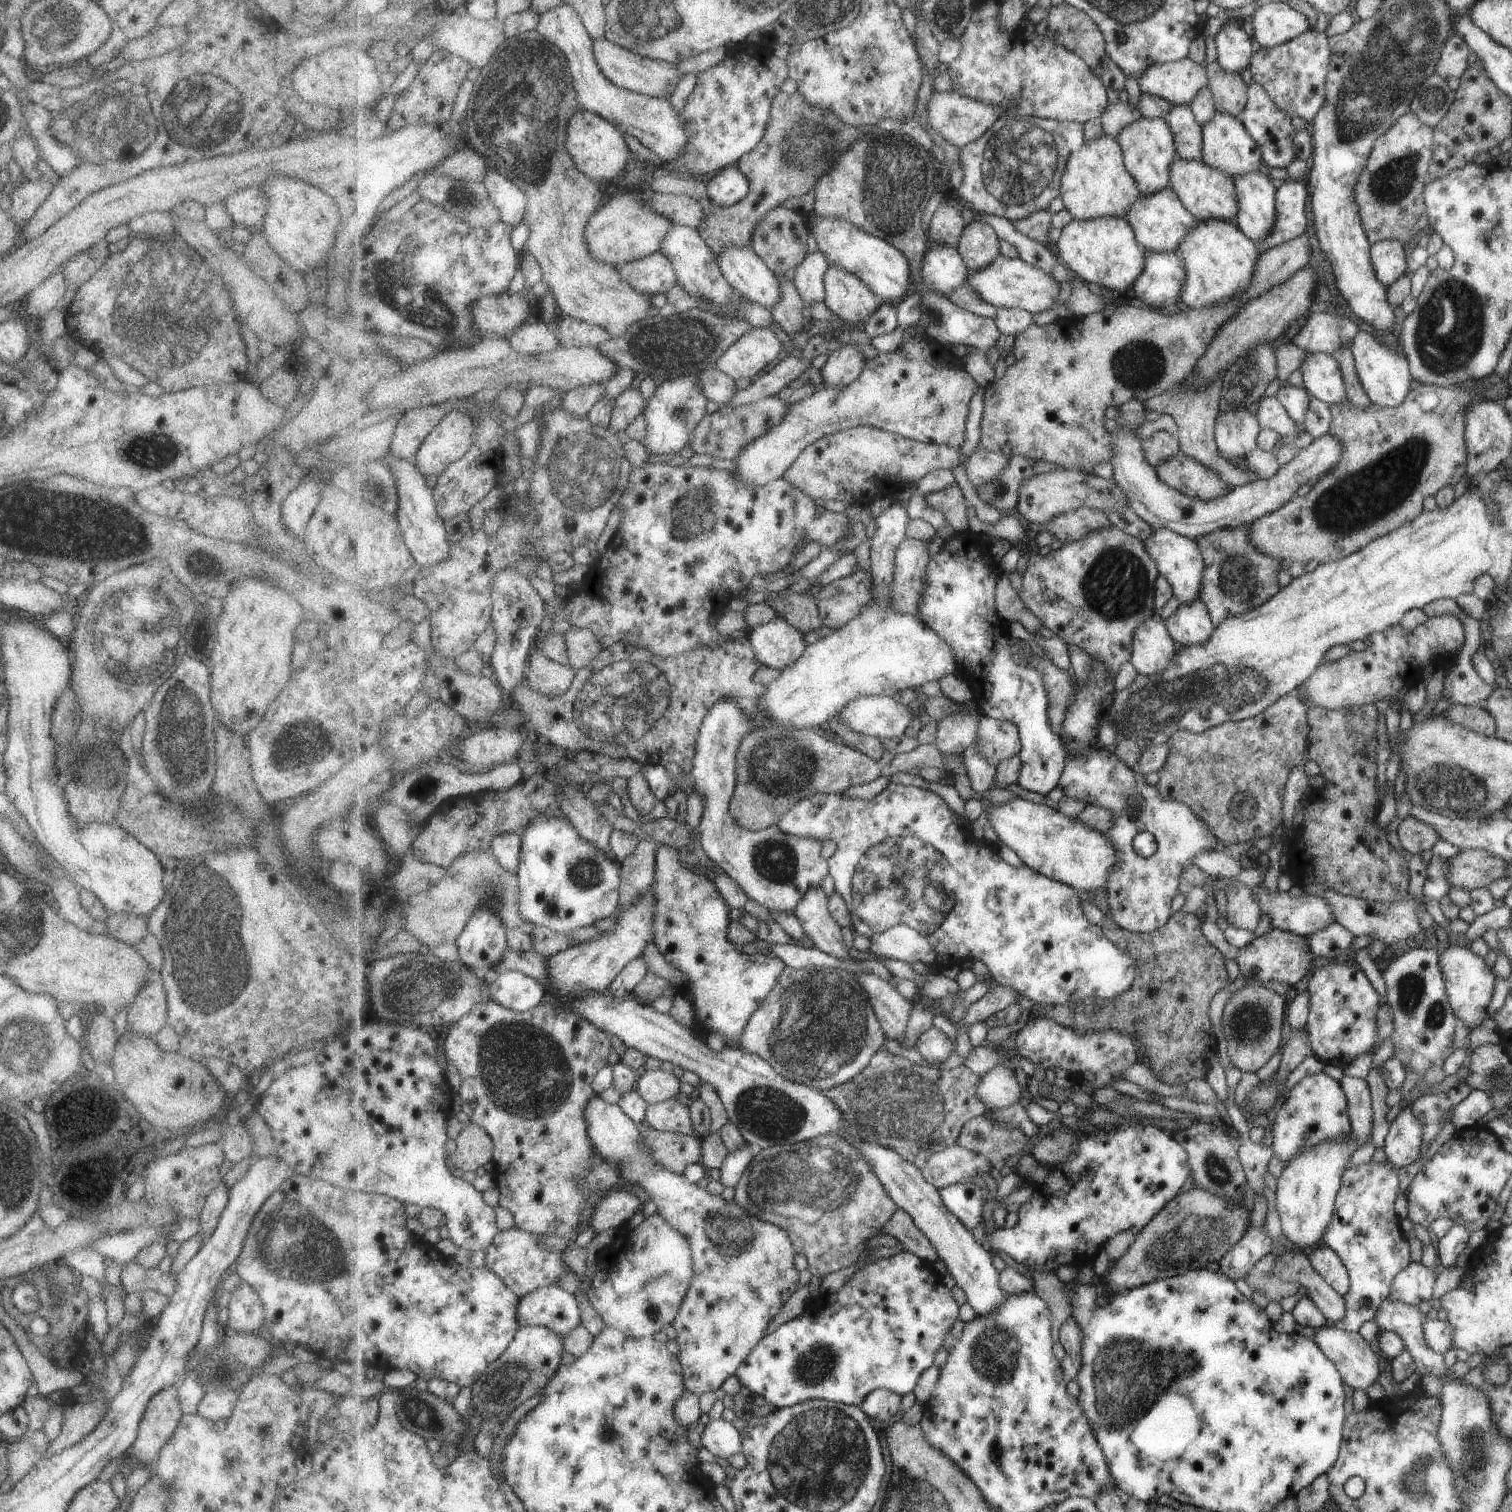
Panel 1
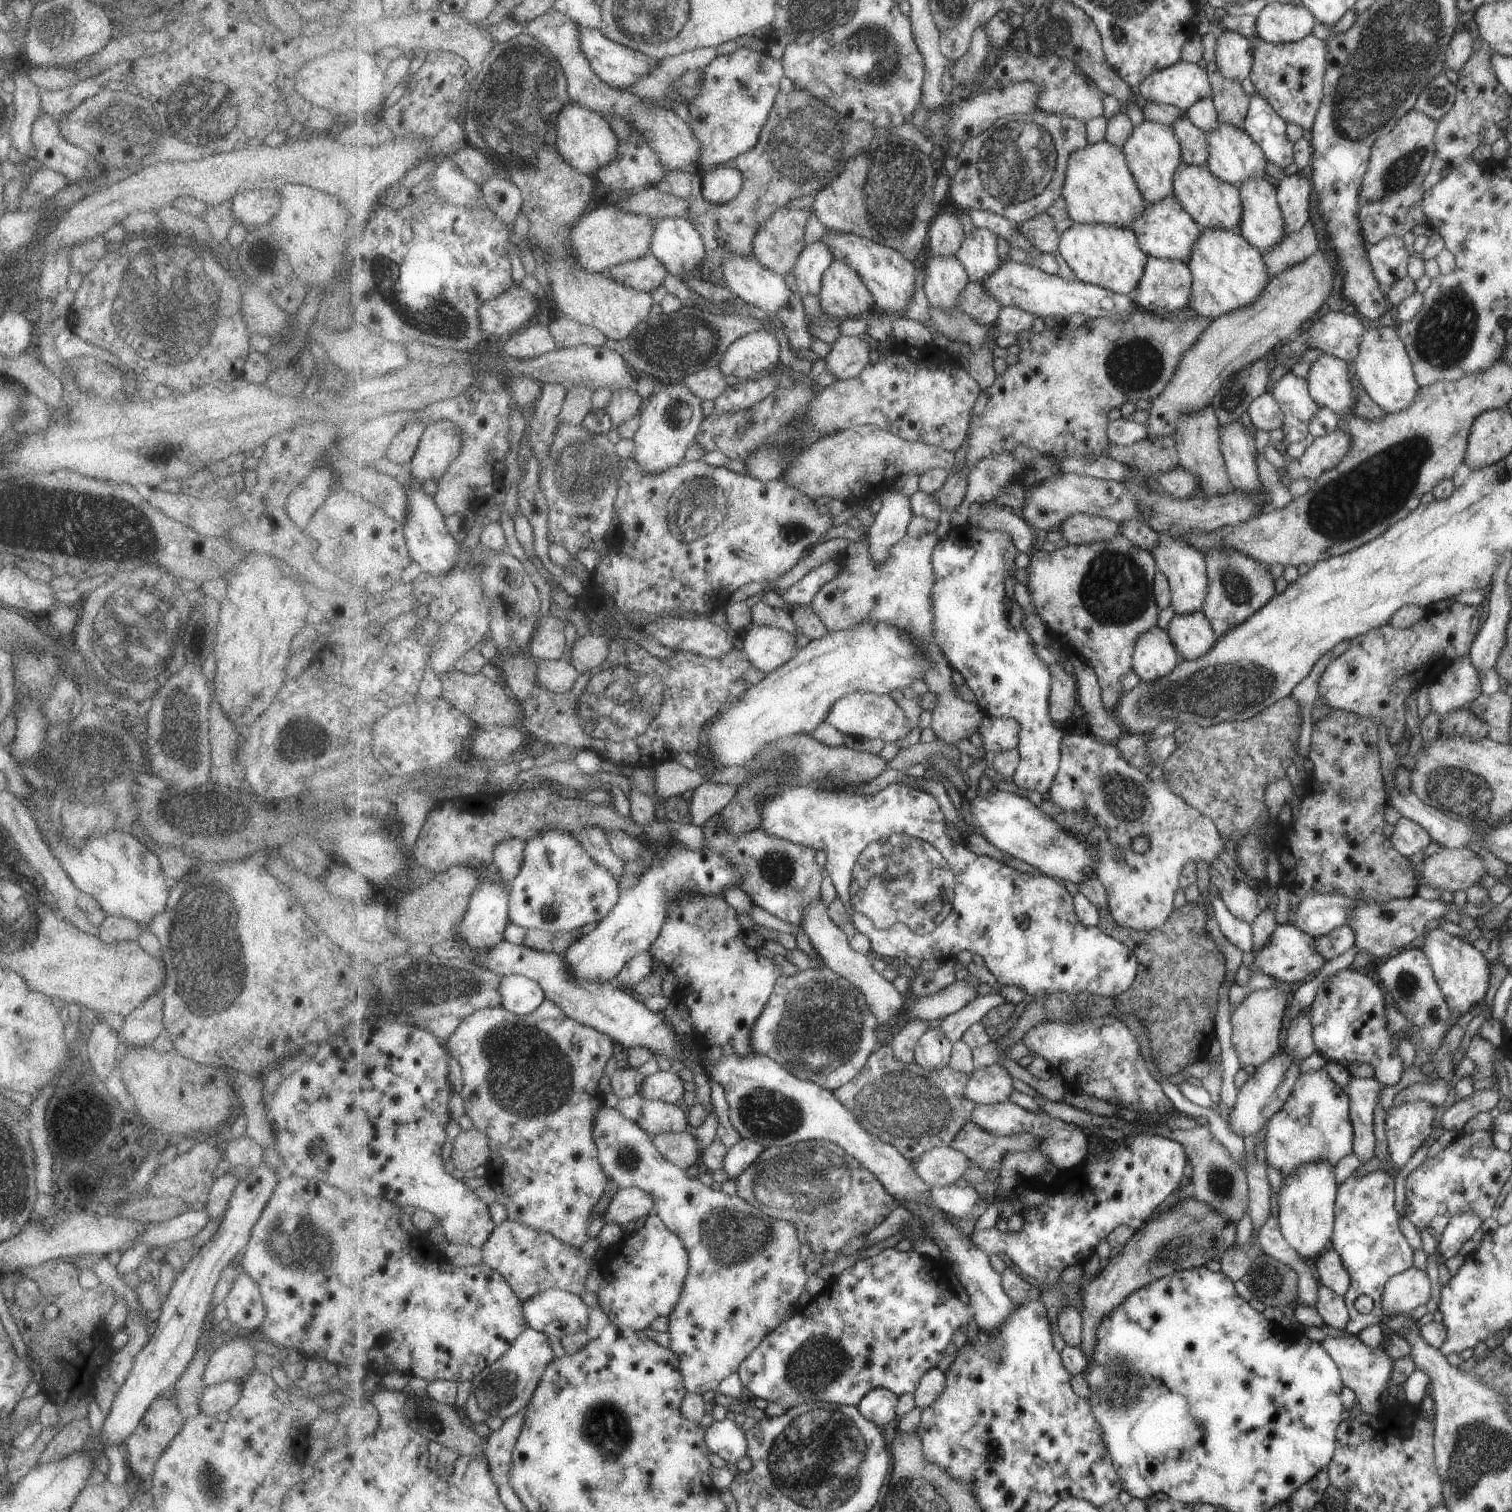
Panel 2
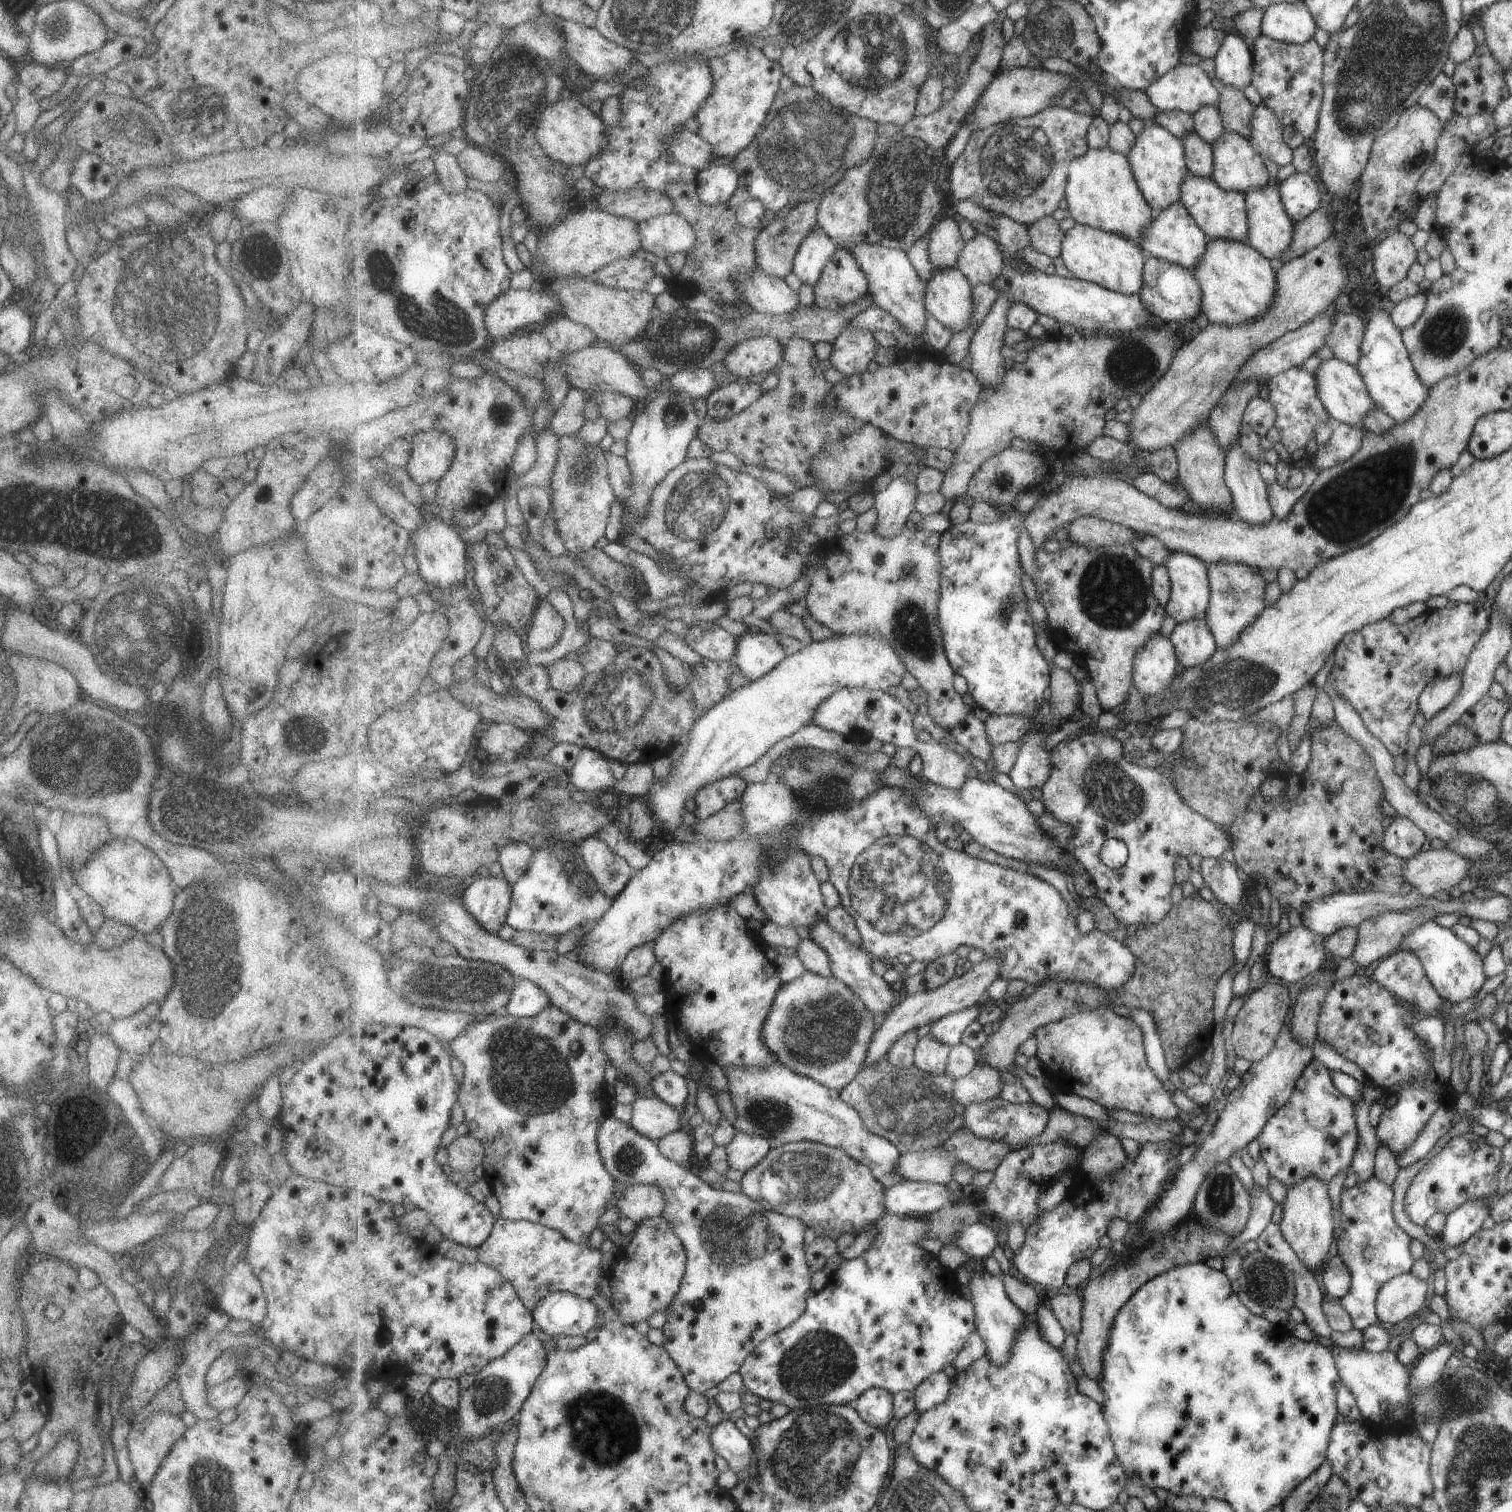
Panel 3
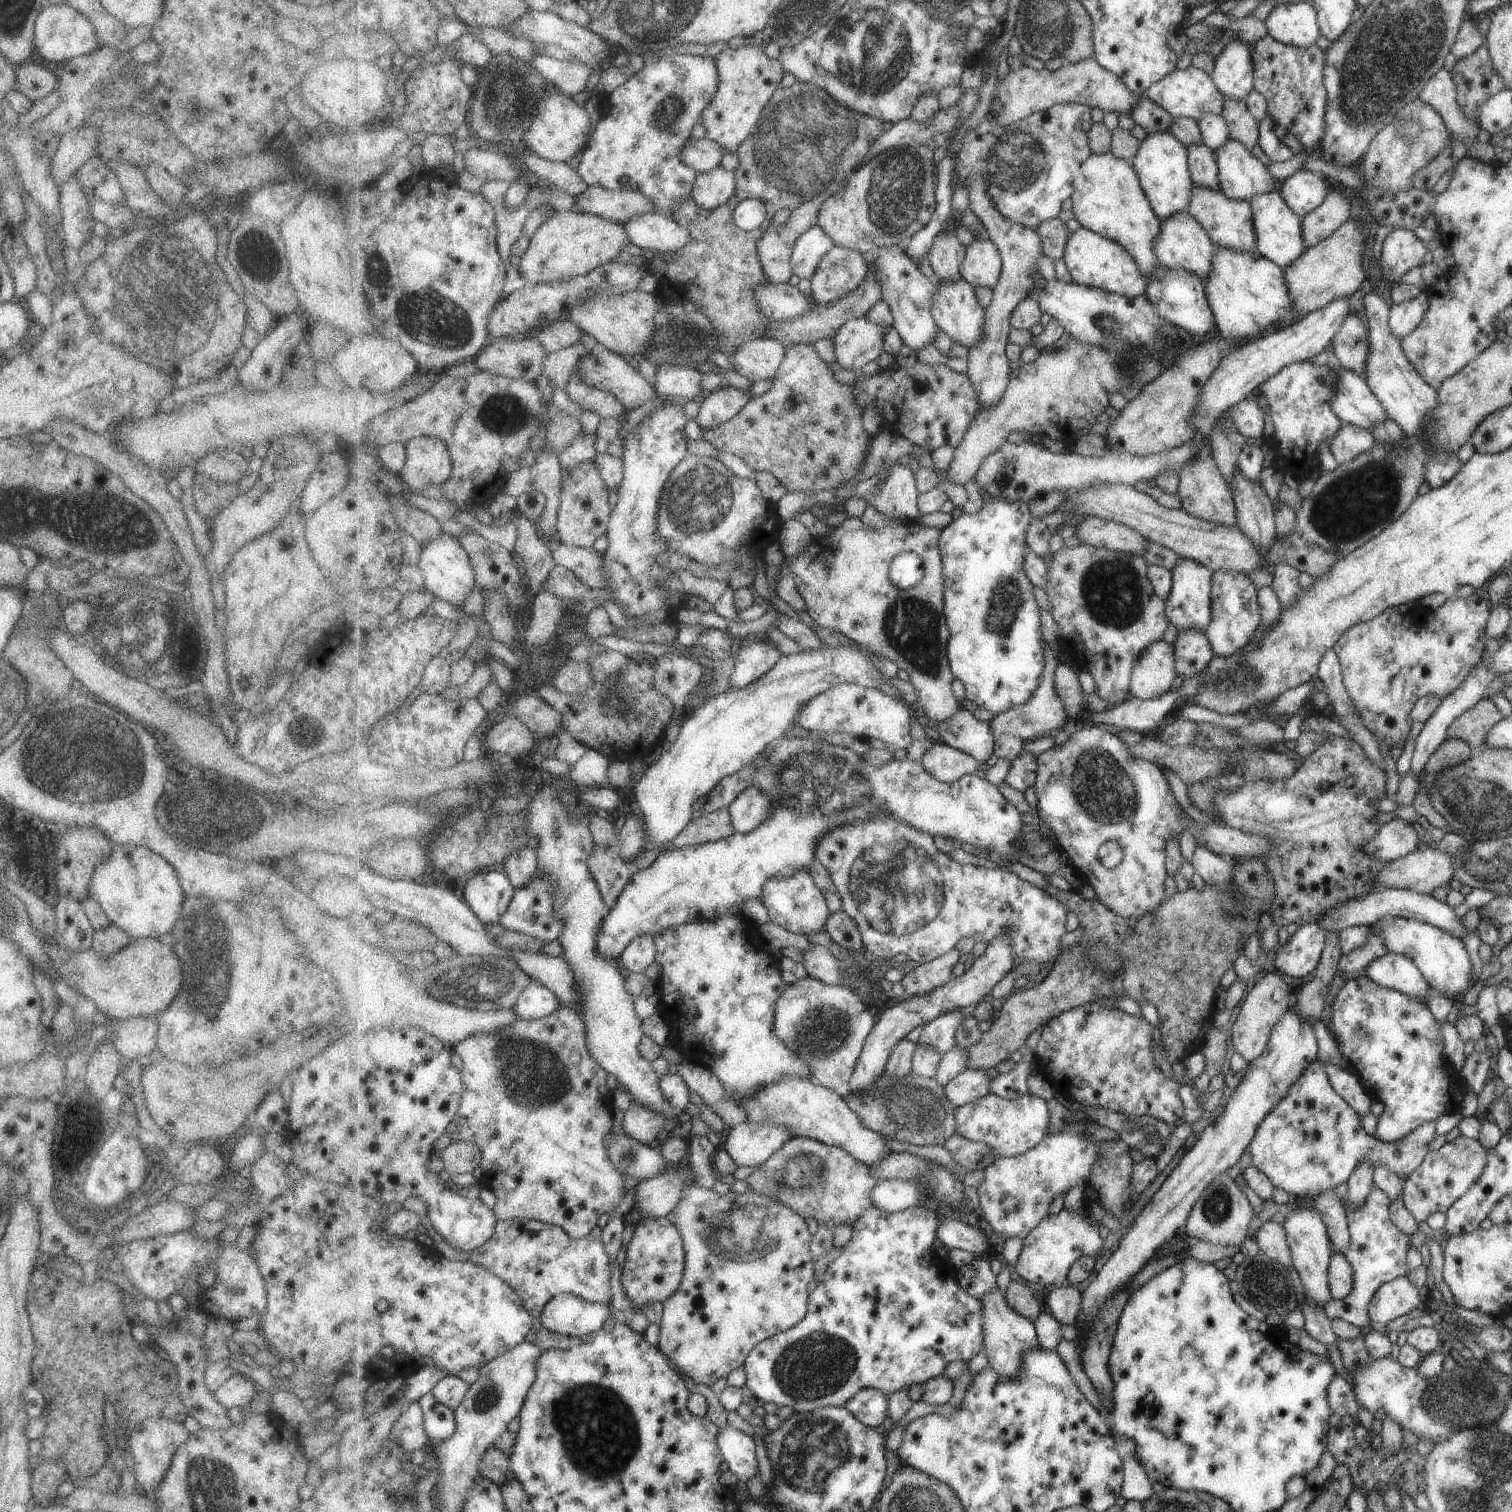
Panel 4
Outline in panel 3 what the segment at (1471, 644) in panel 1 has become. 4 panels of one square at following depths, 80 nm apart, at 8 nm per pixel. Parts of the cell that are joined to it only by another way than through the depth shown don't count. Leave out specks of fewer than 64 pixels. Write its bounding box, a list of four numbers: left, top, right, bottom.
[1419,673,1463,720]

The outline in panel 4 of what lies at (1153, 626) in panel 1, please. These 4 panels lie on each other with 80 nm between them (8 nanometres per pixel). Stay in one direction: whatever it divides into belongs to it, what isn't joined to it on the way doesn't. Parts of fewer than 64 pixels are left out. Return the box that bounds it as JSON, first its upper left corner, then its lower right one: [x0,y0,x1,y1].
[1131,639,1176,699]

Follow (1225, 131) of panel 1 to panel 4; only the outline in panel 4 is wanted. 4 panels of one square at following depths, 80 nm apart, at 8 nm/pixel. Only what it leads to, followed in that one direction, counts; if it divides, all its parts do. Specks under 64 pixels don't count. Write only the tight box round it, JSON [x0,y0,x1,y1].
[1215,139,1276,200]

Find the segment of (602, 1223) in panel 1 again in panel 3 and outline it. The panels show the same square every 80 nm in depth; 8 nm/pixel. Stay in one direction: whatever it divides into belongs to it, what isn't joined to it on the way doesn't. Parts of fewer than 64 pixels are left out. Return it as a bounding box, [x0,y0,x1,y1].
[615,1185,668,1223]

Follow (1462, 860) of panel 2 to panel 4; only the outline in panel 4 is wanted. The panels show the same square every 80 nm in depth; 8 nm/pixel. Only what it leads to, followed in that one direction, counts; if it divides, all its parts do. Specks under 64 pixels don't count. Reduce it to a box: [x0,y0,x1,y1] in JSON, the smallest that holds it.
[1377,847,1455,895]

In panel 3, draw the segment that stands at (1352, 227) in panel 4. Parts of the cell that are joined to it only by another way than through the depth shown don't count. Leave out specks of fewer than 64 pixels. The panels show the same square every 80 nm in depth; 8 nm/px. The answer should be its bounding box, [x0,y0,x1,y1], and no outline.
[1128,236,1348,451]

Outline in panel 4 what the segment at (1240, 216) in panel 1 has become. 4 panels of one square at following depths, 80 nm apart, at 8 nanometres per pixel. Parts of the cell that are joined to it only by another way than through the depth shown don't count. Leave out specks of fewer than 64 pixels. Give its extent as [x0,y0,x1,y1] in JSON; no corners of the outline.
[1249,190,1306,269]

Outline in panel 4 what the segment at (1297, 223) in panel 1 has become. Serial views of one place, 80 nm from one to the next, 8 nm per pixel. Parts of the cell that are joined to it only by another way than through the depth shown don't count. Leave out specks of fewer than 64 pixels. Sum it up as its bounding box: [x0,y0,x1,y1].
[1280,169,1328,218]

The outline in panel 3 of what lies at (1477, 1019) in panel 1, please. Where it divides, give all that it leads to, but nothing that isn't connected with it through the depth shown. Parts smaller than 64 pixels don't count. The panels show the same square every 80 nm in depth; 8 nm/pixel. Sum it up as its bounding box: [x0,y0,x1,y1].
[1398,921,1487,1006]

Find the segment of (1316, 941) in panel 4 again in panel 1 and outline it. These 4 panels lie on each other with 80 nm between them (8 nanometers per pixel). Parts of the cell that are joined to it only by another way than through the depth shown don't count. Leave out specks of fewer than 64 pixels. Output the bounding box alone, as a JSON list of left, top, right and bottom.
[1235,928,1315,986]

